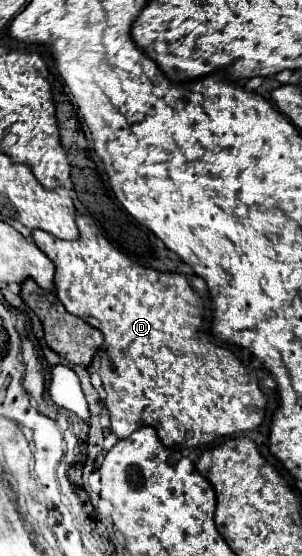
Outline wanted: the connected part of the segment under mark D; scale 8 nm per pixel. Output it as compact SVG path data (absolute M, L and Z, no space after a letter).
M80 215L76 219L78 223L78 229L80 229L80 239L76 241L60 241L56 239L54 235L42 231L42 229L36 229L32 233L32 239L34 243L50 257L50 261L56 265L56 275L54 275L54 287L56 287L56 295L58 299L64 303L66 311L70 311L72 315L76 317L82 317L86 323L90 323L92 327L96 327L98 331L102 331L104 335L104 343L102 347L98 349L96 357L94 357L94 369L96 373L102 377L102 387L106 391L106 399L104 399L104 407L110 411L110 429L112 433L118 437L118 439L126 439L128 435L132 435L136 429L144 427L144 425L150 425L150 427L156 427L156 433L160 437L162 443L166 443L166 447L174 447L174 449L196 449L196 447L210 447L216 443L216 439L220 437L232 437L236 433L244 433L244 431L252 431L256 429L262 421L264 421L264 415L266 415L266 403L268 403L268 397L266 393L260 389L260 383L256 379L256 373L250 371L230 349L222 347L222 345L216 345L212 343L212 335L210 331L204 329L204 303L202 299L194 293L194 289L188 285L186 277L184 275L176 275L176 273L158 273L154 269L146 269L134 261L130 261L124 253L120 253L110 241L105 237L101 228L90 215Z

